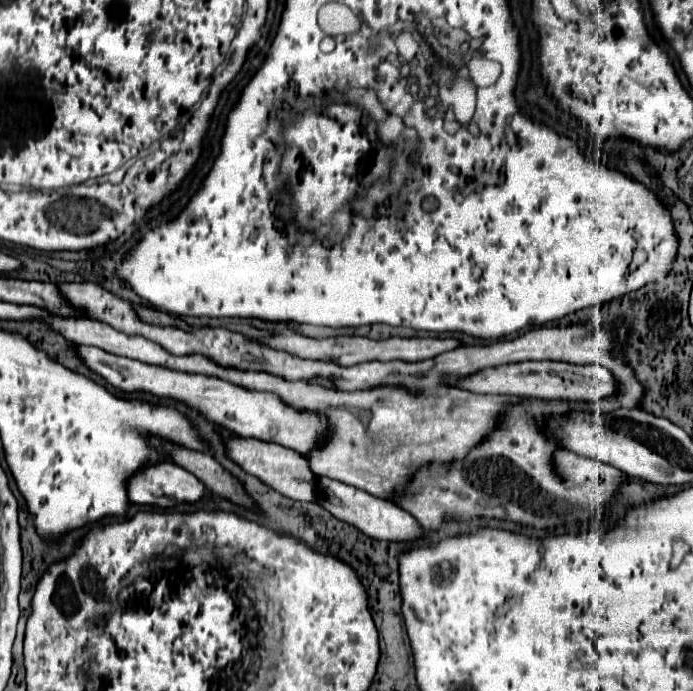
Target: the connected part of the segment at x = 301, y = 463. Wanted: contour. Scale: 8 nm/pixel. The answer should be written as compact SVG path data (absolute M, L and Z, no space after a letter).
M227 436L223 440L223 444L227 450L227 456L237 466L241 466L251 476L259 478L273 490L281 492L283 496L289 496L291 500L315 502L315 496L317 496L315 474L309 470L307 460L301 454L297 454L295 450L289 450L279 444L271 444L271 442L263 442L263 440L255 440L255 438L239 438L239 436Z

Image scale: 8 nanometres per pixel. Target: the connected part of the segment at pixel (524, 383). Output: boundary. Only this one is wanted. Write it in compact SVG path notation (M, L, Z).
M521 362L483 370L459 382L461 388L477 394L501 396L539 396L547 400L587 400L597 402L617 392L617 382L609 370L601 366L575 366L567 362Z

